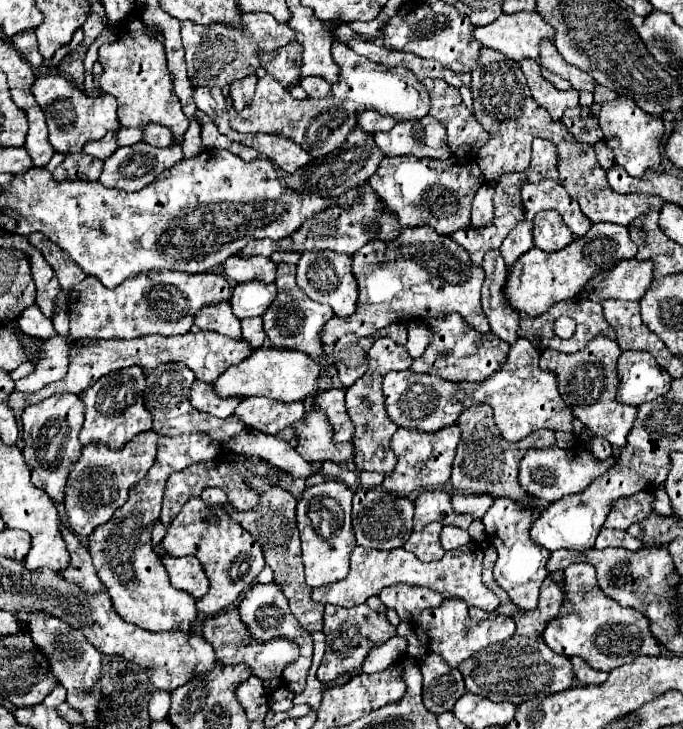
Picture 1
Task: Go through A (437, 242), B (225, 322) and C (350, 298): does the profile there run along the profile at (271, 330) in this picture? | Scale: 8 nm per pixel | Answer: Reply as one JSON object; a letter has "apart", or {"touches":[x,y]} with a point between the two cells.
{"A":{"touches":[321,329]},"B":"apart","C":{"touches":[310,297]}}

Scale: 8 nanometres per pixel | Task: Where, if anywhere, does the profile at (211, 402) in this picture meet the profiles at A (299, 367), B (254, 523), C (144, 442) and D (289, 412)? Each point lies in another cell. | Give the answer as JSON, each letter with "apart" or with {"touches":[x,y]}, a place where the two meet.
{"A":{"touches":[225,396]},"B":"apart","C":"apart","D":{"touches":[237,406]}}

